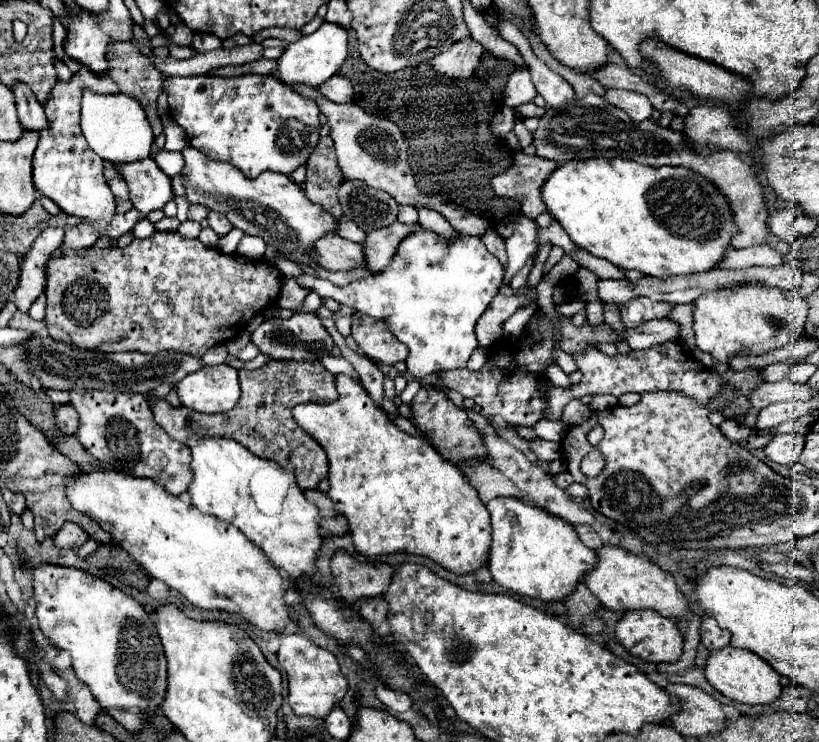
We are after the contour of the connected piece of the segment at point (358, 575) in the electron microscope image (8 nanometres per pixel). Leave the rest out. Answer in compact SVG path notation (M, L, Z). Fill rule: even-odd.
M336 552L330 568L340 594L348 604L358 602L360 598L384 596L394 576L394 568L390 564L358 562L346 552Z

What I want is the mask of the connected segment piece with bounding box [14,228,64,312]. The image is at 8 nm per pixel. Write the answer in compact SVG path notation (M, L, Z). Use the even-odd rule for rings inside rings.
M46 228L34 242L32 250L24 256L20 282L14 292L14 302L20 312L28 312L30 306L34 304L34 300L44 292L46 260L50 258L52 250L56 250L60 246L62 236L64 236L64 228Z

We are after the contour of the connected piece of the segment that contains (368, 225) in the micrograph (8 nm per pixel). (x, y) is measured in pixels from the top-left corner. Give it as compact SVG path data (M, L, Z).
M360 180L342 182L340 204L344 210L344 220L354 222L364 232L384 228L396 220L398 204L386 192L368 188Z

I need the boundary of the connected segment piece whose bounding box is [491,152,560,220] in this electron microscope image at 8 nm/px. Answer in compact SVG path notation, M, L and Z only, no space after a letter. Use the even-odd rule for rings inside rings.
M516 152L516 160L508 172L492 178L492 190L498 196L520 200L522 198L522 212L528 218L536 218L538 214L546 212L546 204L540 196L540 188L544 186L544 180L560 166L558 162L542 160L538 156L526 156L522 152Z

